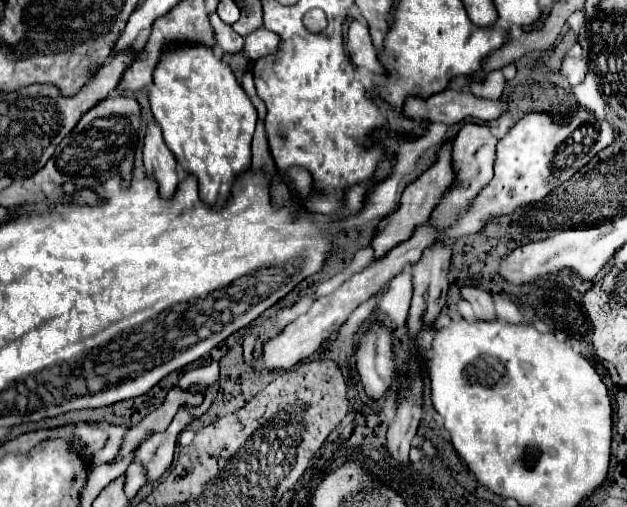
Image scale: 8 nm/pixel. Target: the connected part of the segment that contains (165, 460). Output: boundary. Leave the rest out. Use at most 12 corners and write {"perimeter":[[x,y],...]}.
{"perimeter":[[186,406],[164,432],[134,450],[148,482],[170,468],[180,432],[194,422]]}

